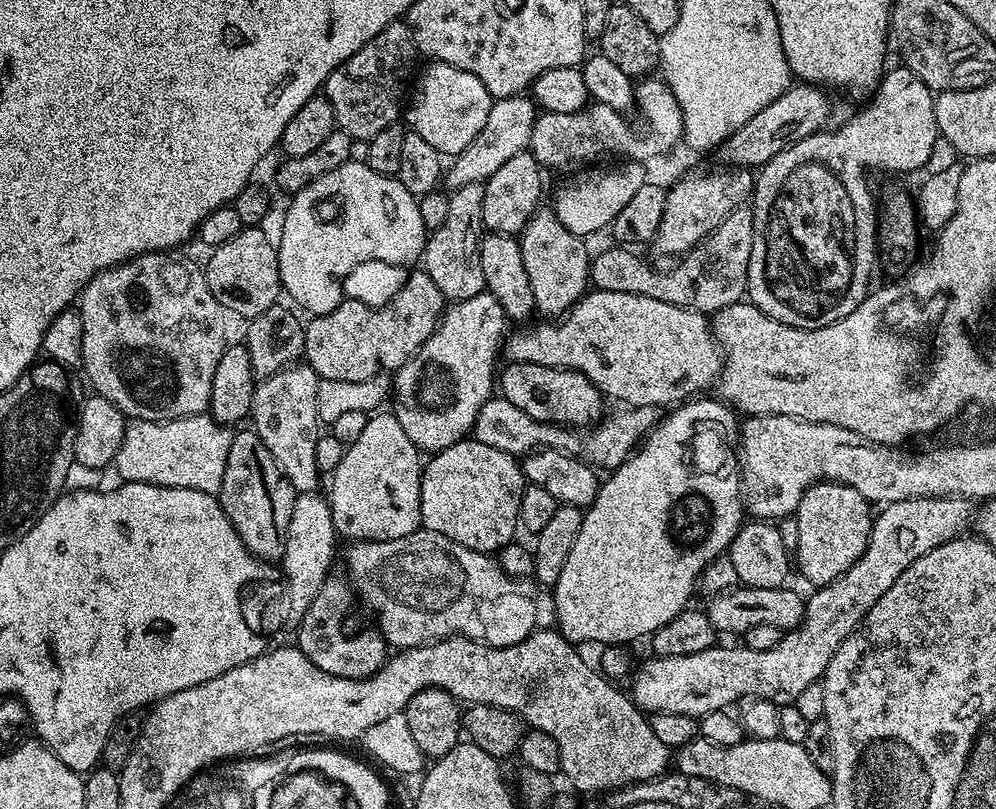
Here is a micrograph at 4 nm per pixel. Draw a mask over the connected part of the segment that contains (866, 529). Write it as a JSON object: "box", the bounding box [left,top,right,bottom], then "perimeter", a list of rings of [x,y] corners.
{"box":[794,480,873,586],"perimeter":[[[824,480],[807,488],[798,502],[794,519],[798,526],[796,546],[794,549],[794,564],[800,567],[800,572],[812,583],[812,586],[823,586],[834,582],[866,550],[872,521],[873,509],[868,500],[845,484],[833,480]]]}

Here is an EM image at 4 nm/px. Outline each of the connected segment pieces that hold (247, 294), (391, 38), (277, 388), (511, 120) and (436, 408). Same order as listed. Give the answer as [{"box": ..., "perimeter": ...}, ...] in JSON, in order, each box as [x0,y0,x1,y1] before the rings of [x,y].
[{"box":[203,226,281,318],"perimeter":[[[260,226],[241,227],[230,242],[222,242],[222,246],[207,253],[208,264],[203,265],[204,277],[210,286],[210,294],[218,298],[225,313],[232,315],[233,312],[236,316],[251,318],[262,314],[262,310],[270,310],[281,299],[276,244],[268,241],[264,230]]]},{"box":[322,22,417,141],"perimeter":[[[397,22],[386,26],[386,30],[370,38],[358,54],[350,54],[346,62],[339,64],[330,78],[326,78],[322,89],[322,95],[328,99],[330,106],[334,106],[337,129],[353,140],[367,141],[374,138],[378,130],[386,130],[386,126],[397,123],[402,116],[406,85],[411,79],[410,72],[417,56],[407,23]]]},{"box":[250,362,322,493],"perimeter":[[[297,362],[278,374],[259,381],[250,413],[250,424],[270,450],[274,462],[282,470],[297,493],[317,491],[316,483],[322,480],[316,471],[314,446],[321,431],[320,409],[316,402],[321,379],[306,362]]]},{"box":[444,95,538,190],"perimeter":[[[527,95],[507,96],[505,99],[493,101],[489,117],[485,125],[466,150],[462,151],[449,163],[450,168],[445,169],[444,184],[450,190],[461,188],[464,185],[483,183],[490,174],[494,174],[500,166],[516,154],[525,151],[532,141],[533,124],[538,115],[535,101]]]},{"box":[390,290,506,454],"perimeter":[[[487,290],[474,294],[474,298],[466,298],[465,300],[449,303],[445,307],[440,321],[436,324],[436,329],[430,334],[430,338],[426,338],[426,342],[422,342],[422,346],[403,366],[395,369],[390,388],[392,403],[394,402],[392,412],[398,418],[398,422],[401,423],[402,430],[406,430],[406,438],[410,438],[410,442],[414,442],[421,453],[435,454],[441,452],[446,446],[454,446],[460,440],[465,439],[475,429],[476,419],[482,410],[482,406],[490,399],[494,392],[494,377],[498,372],[496,355],[499,357],[502,352],[502,335],[500,336],[500,331],[503,330],[504,324],[506,325],[504,307],[498,302],[498,298],[494,298],[494,294],[490,294]]]}]

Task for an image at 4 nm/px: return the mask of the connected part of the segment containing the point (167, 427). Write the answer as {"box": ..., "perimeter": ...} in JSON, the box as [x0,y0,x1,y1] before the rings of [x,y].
{"box":[114,415,227,496],"perimeter":[[[211,415],[183,416],[177,420],[132,420],[124,429],[114,469],[124,482],[146,482],[163,488],[202,490],[216,496],[226,470],[227,443],[220,444],[222,426]]]}

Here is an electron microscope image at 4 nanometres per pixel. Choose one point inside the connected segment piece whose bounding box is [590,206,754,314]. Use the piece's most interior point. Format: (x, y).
(714, 274)

